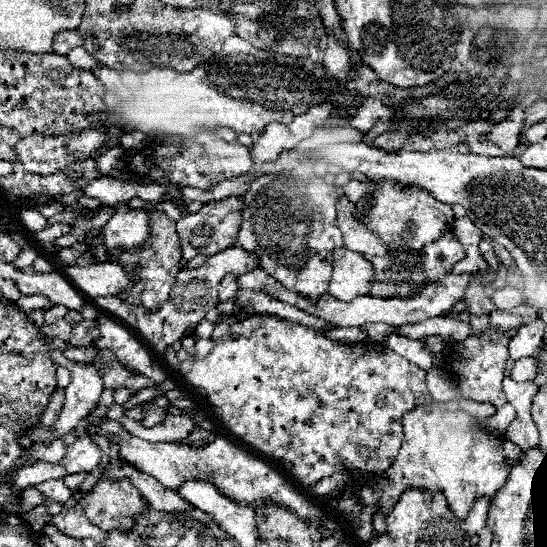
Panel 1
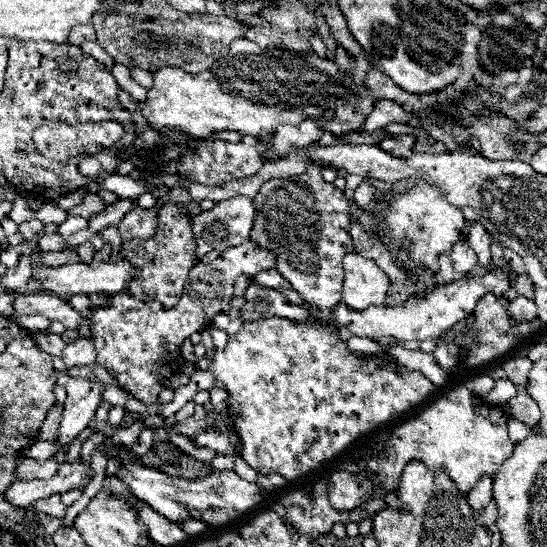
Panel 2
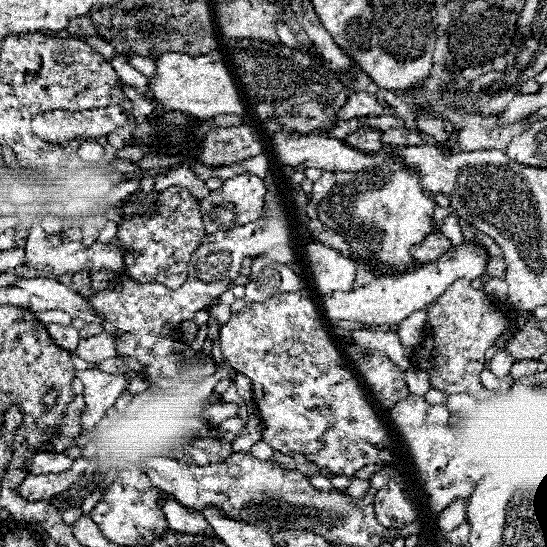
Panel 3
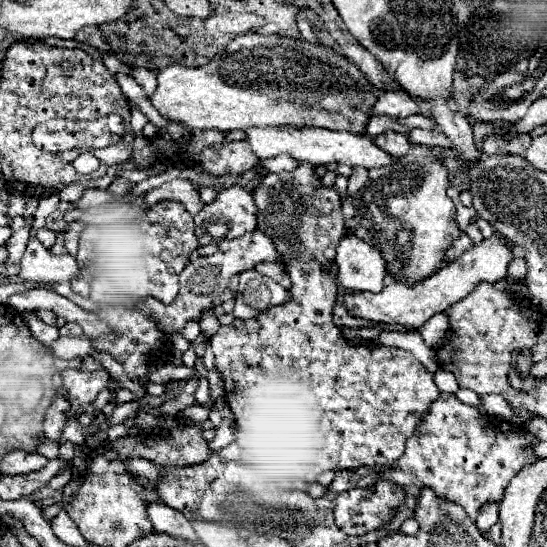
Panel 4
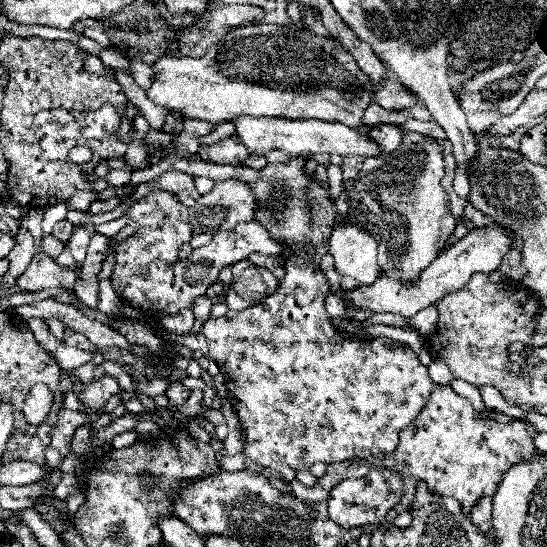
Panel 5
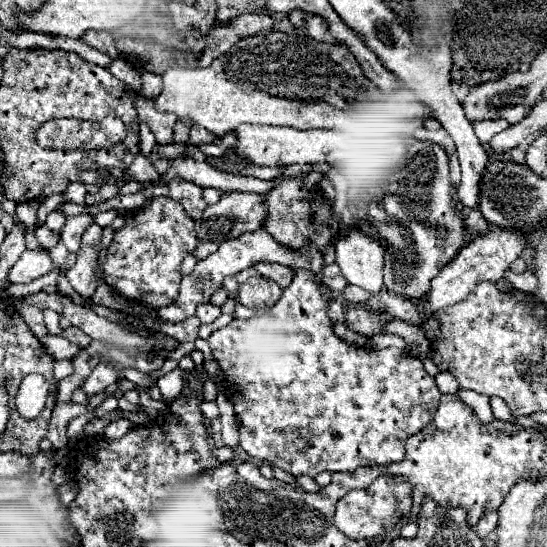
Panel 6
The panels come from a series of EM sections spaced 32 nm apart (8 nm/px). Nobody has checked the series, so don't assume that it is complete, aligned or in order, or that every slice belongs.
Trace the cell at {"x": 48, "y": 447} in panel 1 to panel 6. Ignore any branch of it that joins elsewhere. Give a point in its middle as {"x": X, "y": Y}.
{"x": 0, "y": 464}

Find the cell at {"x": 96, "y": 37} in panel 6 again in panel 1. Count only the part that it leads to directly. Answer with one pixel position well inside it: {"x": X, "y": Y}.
{"x": 64, "y": 43}

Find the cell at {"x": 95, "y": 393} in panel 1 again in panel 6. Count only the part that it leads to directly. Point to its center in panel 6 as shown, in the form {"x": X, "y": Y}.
{"x": 104, "y": 375}

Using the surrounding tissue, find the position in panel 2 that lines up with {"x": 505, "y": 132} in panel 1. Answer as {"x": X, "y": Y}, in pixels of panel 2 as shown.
{"x": 514, "y": 136}

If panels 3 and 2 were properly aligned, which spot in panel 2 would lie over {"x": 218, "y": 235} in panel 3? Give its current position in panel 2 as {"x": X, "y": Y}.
{"x": 212, "y": 255}

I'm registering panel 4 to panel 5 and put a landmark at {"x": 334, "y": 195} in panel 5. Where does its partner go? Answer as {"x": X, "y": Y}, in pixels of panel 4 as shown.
{"x": 340, "y": 204}

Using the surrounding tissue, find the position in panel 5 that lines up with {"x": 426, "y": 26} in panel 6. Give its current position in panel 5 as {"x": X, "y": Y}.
{"x": 420, "y": 17}

